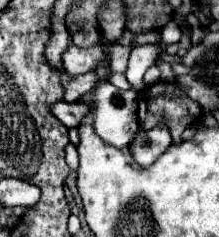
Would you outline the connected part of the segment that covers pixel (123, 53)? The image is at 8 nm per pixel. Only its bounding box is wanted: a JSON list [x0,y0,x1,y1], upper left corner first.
[109,45,132,73]

